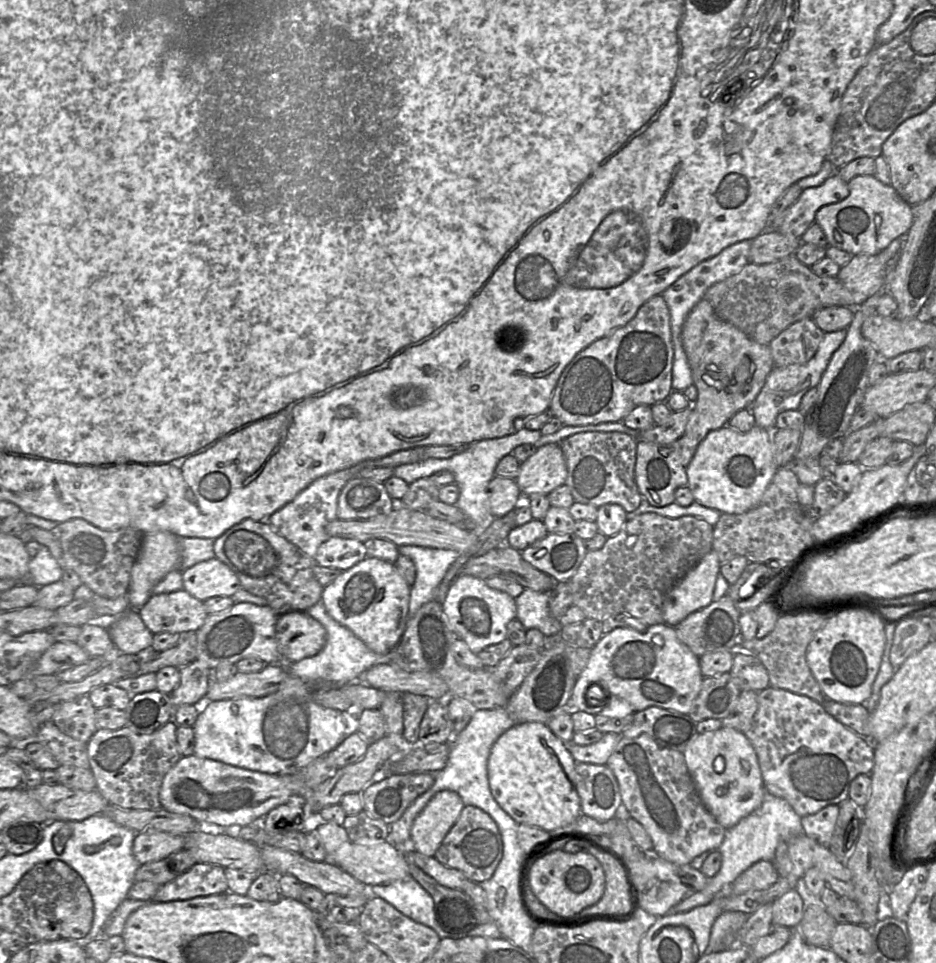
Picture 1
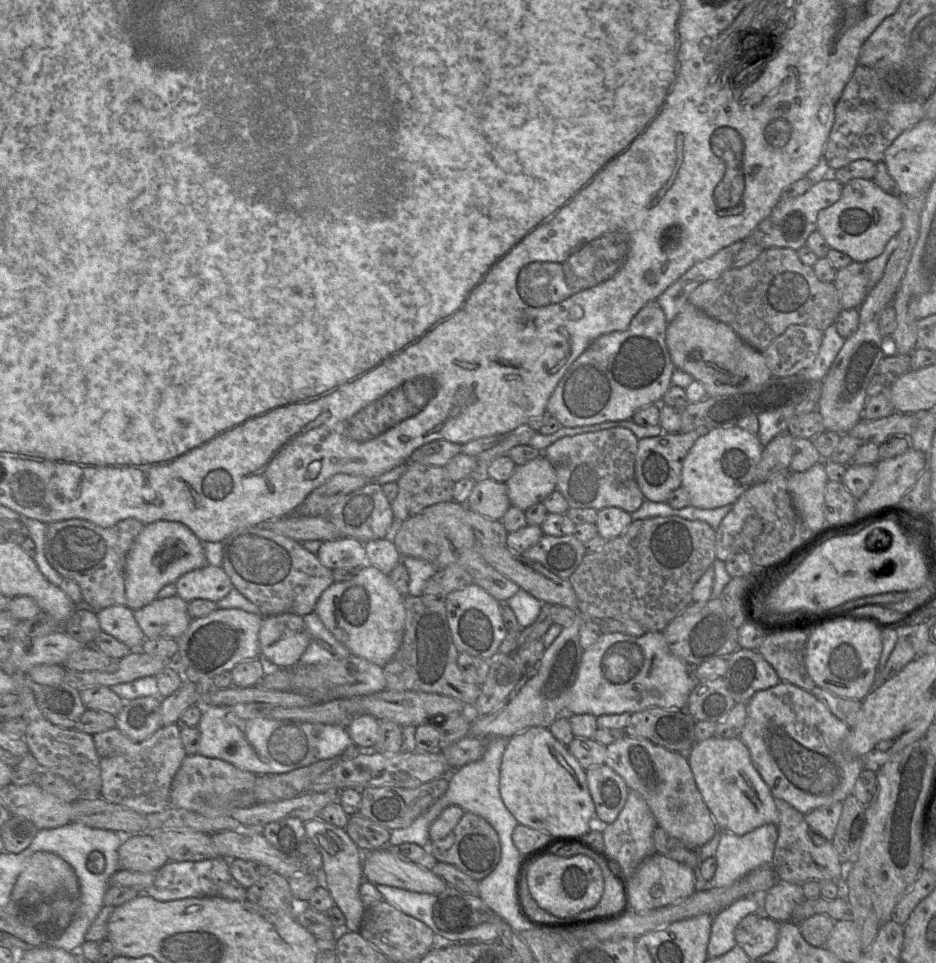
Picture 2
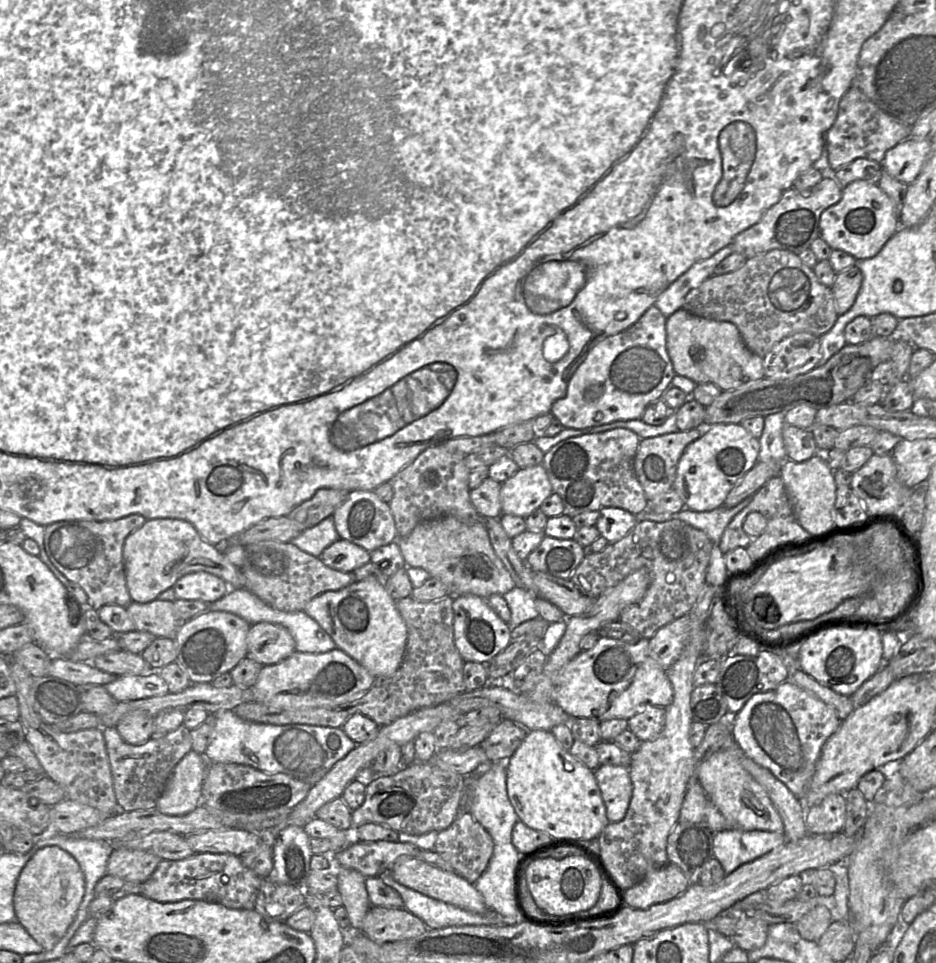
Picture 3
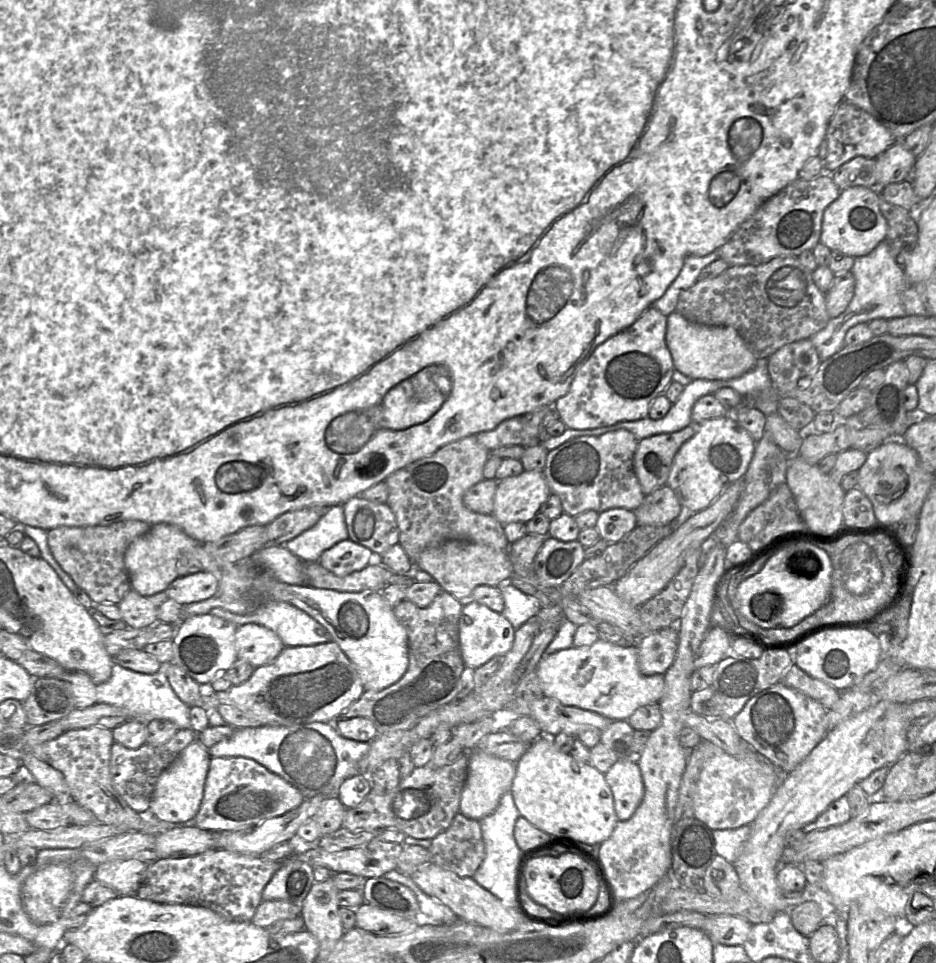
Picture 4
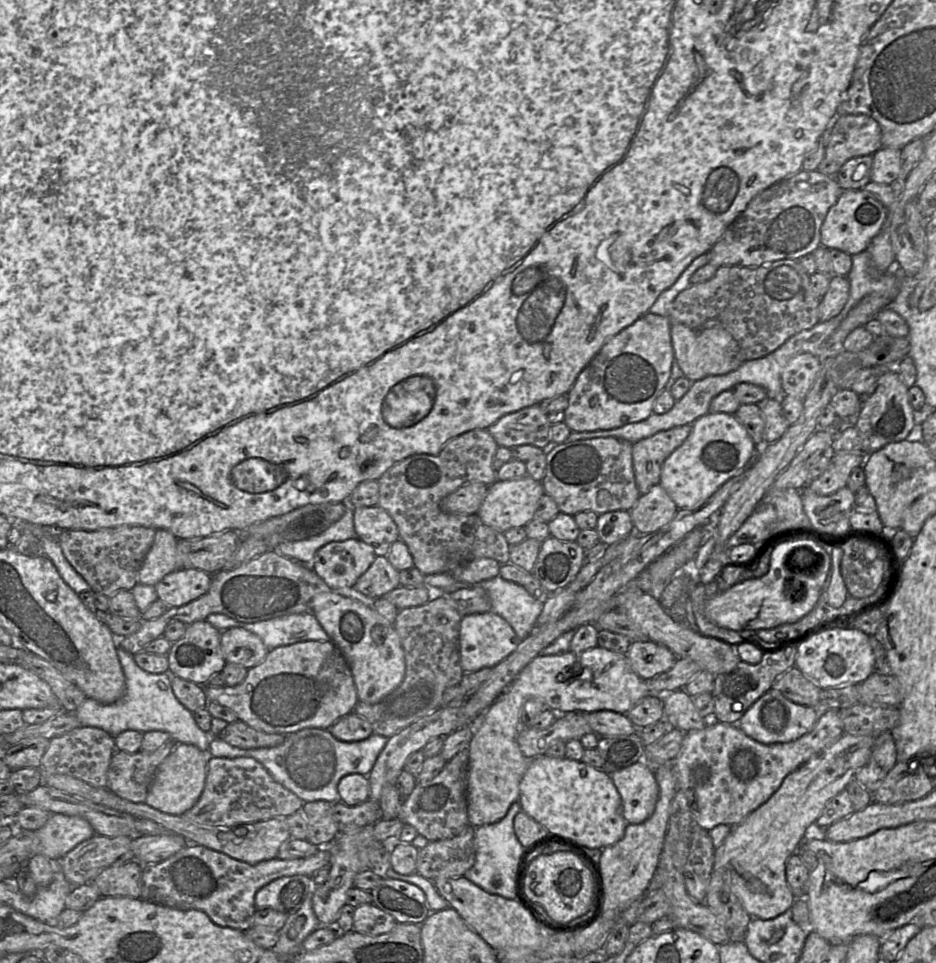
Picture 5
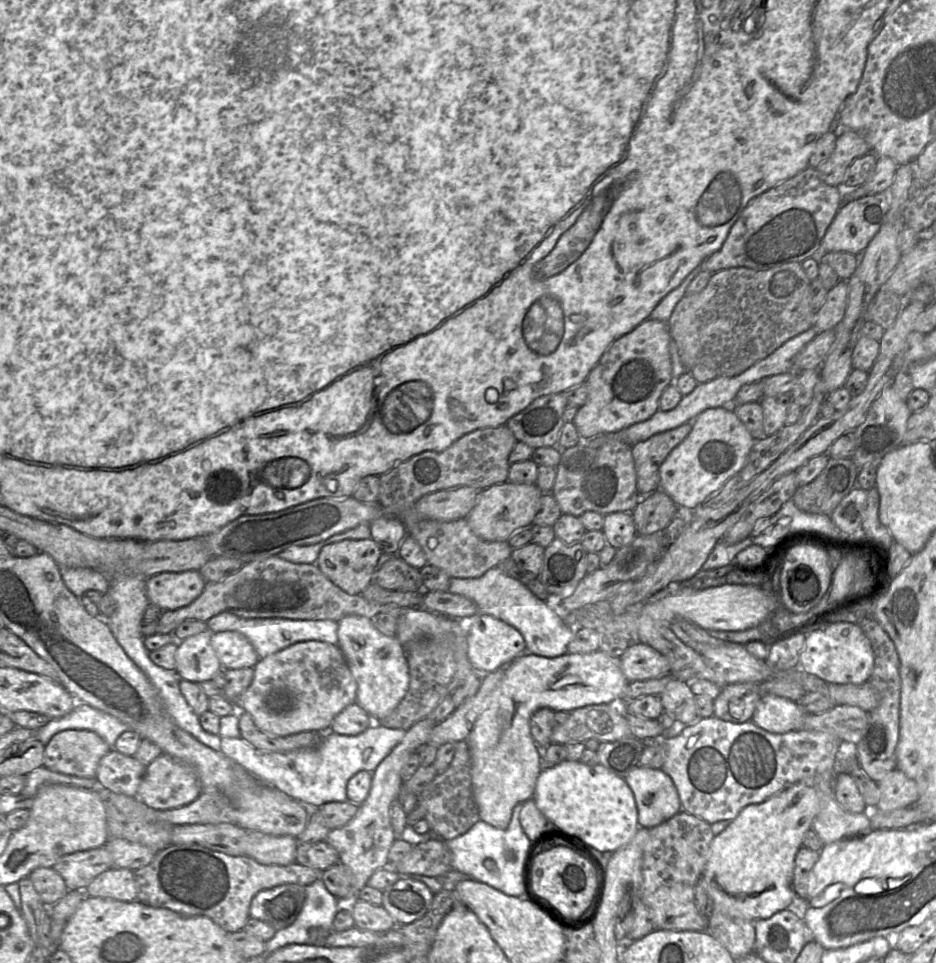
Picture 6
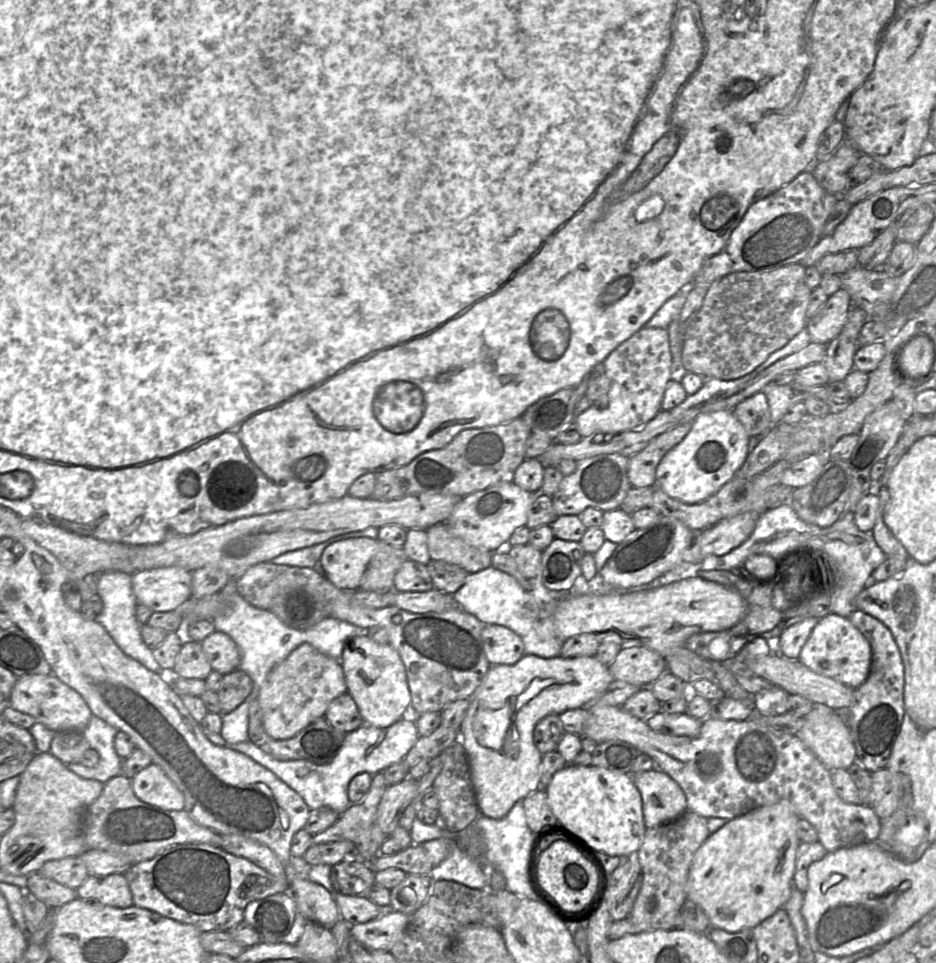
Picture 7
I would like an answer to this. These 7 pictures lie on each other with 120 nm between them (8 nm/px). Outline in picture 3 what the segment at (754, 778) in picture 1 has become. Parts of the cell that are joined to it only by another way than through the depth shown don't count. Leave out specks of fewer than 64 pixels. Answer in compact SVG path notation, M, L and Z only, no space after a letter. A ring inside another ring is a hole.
M720 749L696 765L695 777L727 821L729 829L783 833L783 821L764 788L741 766L731 751Z

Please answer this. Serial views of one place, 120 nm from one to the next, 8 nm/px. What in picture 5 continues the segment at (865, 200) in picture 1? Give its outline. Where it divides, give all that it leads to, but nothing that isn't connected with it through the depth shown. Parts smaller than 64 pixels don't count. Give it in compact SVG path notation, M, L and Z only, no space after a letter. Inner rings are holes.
M863 189L844 190L829 209L821 226L821 246L838 249L850 255L866 251L874 236L881 230L887 208Z

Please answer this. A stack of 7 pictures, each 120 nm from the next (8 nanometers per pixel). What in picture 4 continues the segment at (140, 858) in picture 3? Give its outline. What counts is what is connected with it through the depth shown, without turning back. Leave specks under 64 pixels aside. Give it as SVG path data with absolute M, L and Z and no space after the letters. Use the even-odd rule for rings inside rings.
M135 858L104 862L96 867L95 879L115 890L118 896L136 895L148 864Z

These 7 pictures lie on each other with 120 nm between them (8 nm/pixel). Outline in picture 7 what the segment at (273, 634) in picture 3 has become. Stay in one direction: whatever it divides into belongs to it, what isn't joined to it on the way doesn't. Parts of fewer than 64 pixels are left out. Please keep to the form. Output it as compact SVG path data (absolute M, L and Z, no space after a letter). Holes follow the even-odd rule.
M215 631L200 643L212 670L224 676L239 668L241 653L229 635Z

